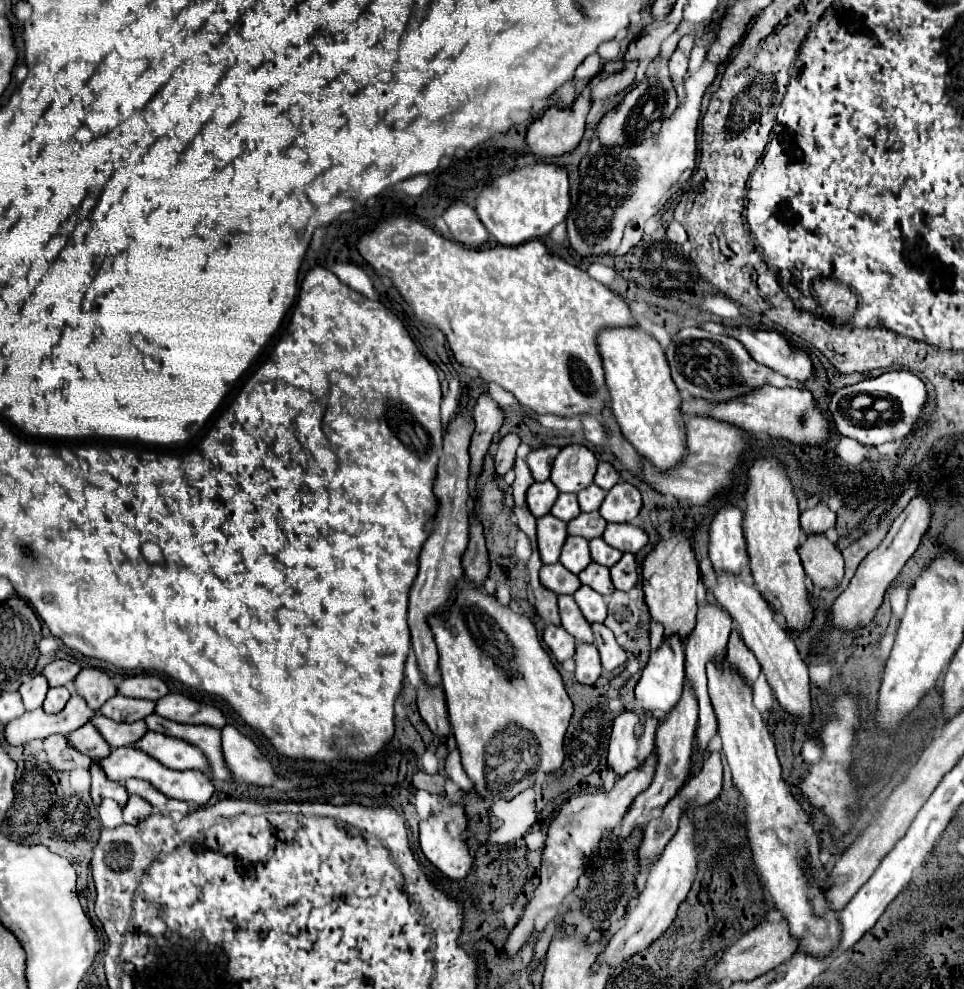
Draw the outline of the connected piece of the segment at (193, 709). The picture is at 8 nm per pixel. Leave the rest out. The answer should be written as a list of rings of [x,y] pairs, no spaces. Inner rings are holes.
[[[167,694],[155,702],[155,714],[179,724],[205,724],[213,728],[225,726],[225,716],[207,704],[191,700],[183,694]]]

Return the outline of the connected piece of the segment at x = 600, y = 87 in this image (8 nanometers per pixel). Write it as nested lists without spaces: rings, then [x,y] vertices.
[[[635,62],[625,64],[625,68],[615,70],[615,72],[601,72],[595,78],[589,80],[587,88],[589,88],[589,96],[591,102],[599,102],[599,100],[609,100],[613,96],[617,96],[619,92],[623,92],[627,86],[633,84],[635,80]]]

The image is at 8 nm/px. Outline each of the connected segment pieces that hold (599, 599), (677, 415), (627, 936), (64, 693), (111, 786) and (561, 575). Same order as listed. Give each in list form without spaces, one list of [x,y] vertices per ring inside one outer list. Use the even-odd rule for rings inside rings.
[[[581,586],[575,594],[573,594],[577,606],[581,608],[583,616],[589,620],[589,622],[603,622],[605,616],[607,616],[607,602],[605,598],[595,592],[593,588],[587,588],[587,586]]]
[[[609,328],[599,334],[599,352],[611,394],[611,410],[623,436],[657,470],[677,468],[687,456],[685,414],[681,412],[683,400],[671,378],[661,344],[641,328]]]
[[[683,816],[677,834],[665,846],[659,860],[649,868],[647,884],[645,884],[643,892],[639,894],[639,898],[629,908],[629,912],[625,916],[625,924],[611,936],[611,940],[605,944],[603,952],[597,956],[593,972],[599,970],[601,964],[607,964],[609,968],[617,968],[619,964],[627,962],[629,956],[635,956],[635,954],[643,952],[647,946],[651,946],[651,942],[657,940],[669,928],[669,924],[675,920],[677,908],[685,900],[685,896],[693,884],[695,870],[697,870],[697,852],[693,846],[693,824],[687,816]]]
[[[61,686],[61,688],[49,688],[47,698],[43,702],[43,710],[49,712],[49,714],[57,714],[57,712],[61,712],[65,708],[65,704],[67,704],[69,698],[71,698],[71,692],[65,686]]]
[[[91,764],[91,798],[97,806],[101,806],[101,802],[105,798],[111,798],[119,804],[119,808],[123,808],[127,804],[129,794],[123,788],[123,784],[115,784],[115,782],[107,780],[107,776],[99,764]]]
[[[561,562],[555,564],[545,564],[541,568],[541,584],[549,590],[553,590],[555,594],[573,594],[581,582],[579,576],[575,576],[573,572],[569,572]]]

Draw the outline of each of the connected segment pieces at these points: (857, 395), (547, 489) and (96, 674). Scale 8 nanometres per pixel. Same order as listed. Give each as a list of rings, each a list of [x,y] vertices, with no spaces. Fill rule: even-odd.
[[[893,370],[833,392],[827,414],[837,434],[855,438],[867,446],[879,446],[889,440],[907,438],[915,430],[927,402],[929,392],[919,376],[907,370]]]
[[[551,480],[535,482],[535,484],[531,484],[531,488],[527,490],[529,510],[533,512],[535,518],[541,518],[541,516],[549,514],[549,510],[553,508],[557,496],[559,496],[559,490],[555,488],[555,484],[551,484]]]
[[[83,668],[75,676],[73,684],[77,696],[83,696],[83,700],[87,700],[87,706],[95,712],[103,706],[103,702],[117,694],[117,688],[111,682],[111,678],[97,668]]]

